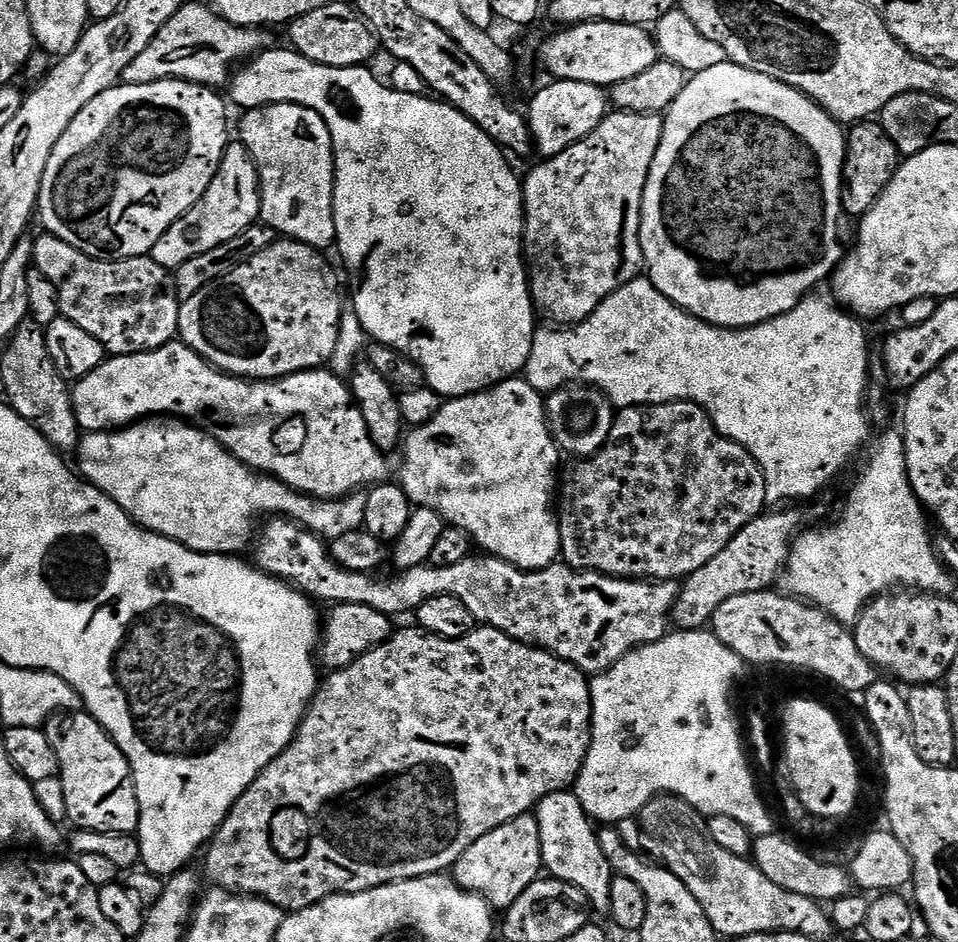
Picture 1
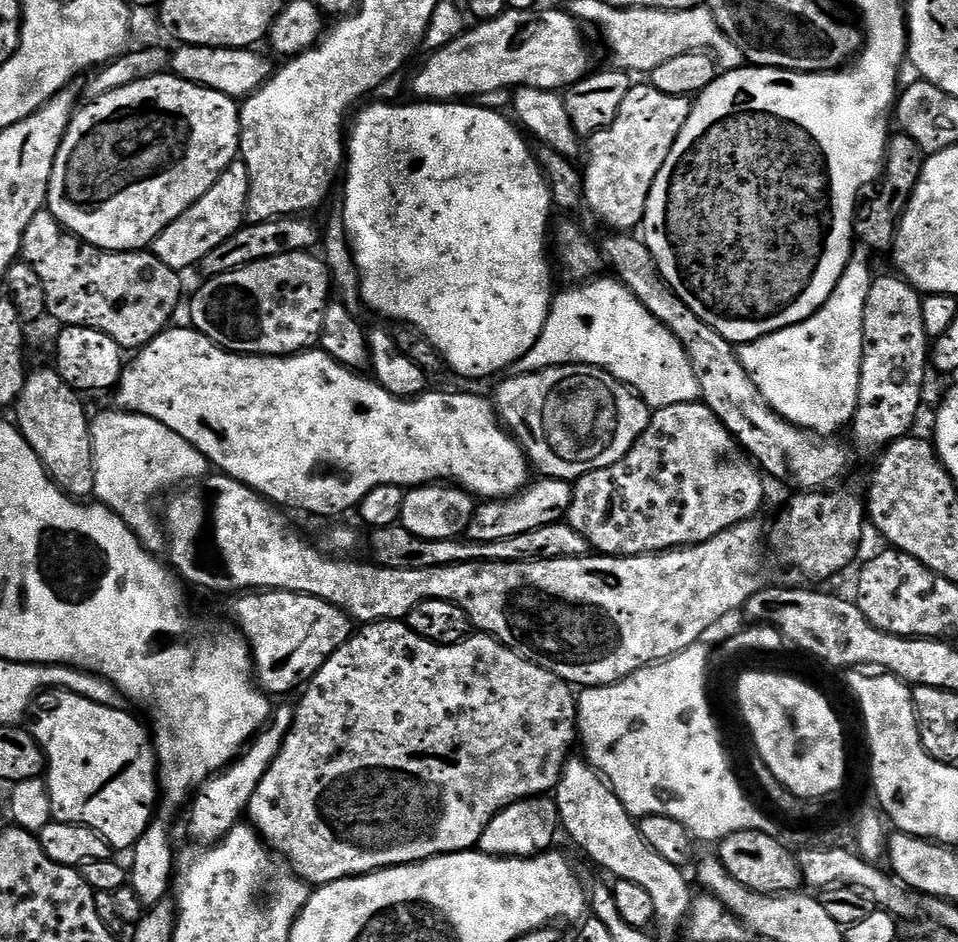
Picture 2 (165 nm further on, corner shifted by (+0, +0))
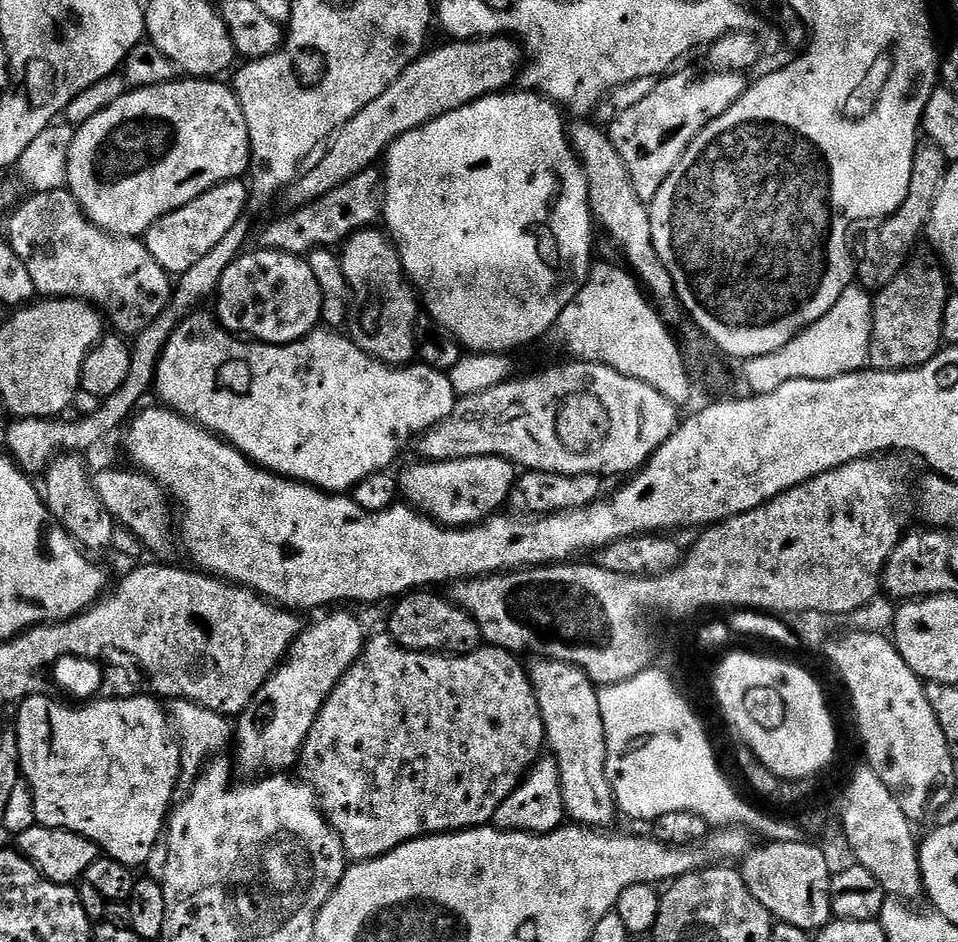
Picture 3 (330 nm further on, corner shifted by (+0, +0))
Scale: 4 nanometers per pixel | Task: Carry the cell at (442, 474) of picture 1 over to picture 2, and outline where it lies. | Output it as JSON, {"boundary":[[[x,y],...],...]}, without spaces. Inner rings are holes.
{"boundary":[[[169,326],[155,336],[146,347],[139,349],[136,356],[131,357],[130,363],[120,375],[120,382],[114,389],[114,397],[121,409],[125,412],[135,412],[137,416],[149,416],[162,426],[174,430],[174,434],[182,434],[186,442],[195,446],[207,458],[213,469],[219,470],[232,480],[242,482],[252,488],[258,495],[281,509],[293,508],[296,512],[309,512],[312,516],[336,516],[339,512],[348,512],[355,509],[378,486],[396,484],[402,489],[418,488],[426,484],[437,482],[451,482],[465,492],[481,501],[503,500],[523,492],[530,483],[530,465],[528,456],[521,450],[520,444],[500,422],[496,414],[493,401],[484,396],[475,396],[472,392],[435,392],[429,390],[423,396],[414,400],[400,400],[391,396],[375,379],[364,374],[357,374],[343,368],[333,356],[319,350],[309,350],[295,356],[244,356],[241,352],[228,352],[218,346],[206,334],[196,331],[191,326],[176,328]]]}

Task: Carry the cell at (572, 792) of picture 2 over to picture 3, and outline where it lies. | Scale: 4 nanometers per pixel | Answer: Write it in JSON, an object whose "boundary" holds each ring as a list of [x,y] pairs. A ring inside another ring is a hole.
{"boundary":[[[557,660],[535,661],[536,665],[530,668],[532,689],[538,702],[538,710],[542,714],[544,735],[547,747],[552,748],[560,771],[560,785],[562,786],[562,802],[564,815],[573,825],[597,830],[607,829],[608,823],[618,813],[618,792],[610,786],[610,778],[606,774],[606,730],[602,726],[602,710],[598,706],[598,688],[591,678],[581,668],[572,664],[563,664]]]}

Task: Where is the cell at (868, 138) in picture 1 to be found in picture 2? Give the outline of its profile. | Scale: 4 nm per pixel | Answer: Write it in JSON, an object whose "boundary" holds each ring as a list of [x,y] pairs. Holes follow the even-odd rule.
{"boundary":[[[897,131],[888,137],[888,149],[884,155],[884,170],[875,189],[876,196],[872,196],[868,201],[865,199],[859,205],[854,221],[854,236],[860,240],[865,249],[873,253],[887,253],[893,242],[896,241],[896,232],[900,228],[900,219],[904,217],[906,206],[912,197],[914,186],[924,169],[926,154],[906,133]]]}

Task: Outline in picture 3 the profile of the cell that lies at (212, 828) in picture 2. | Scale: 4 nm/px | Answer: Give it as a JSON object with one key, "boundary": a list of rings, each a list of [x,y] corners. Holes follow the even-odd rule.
{"boundary":[[[336,612],[333,616],[328,616],[325,620],[320,620],[317,624],[312,624],[303,629],[298,639],[292,643],[292,648],[288,651],[288,655],[285,656],[283,664],[280,665],[279,668],[276,669],[275,672],[272,673],[271,676],[265,680],[264,684],[258,690],[258,694],[254,694],[254,698],[248,705],[246,706],[246,710],[241,712],[238,717],[238,723],[234,728],[234,749],[236,748],[236,756],[234,755],[235,763],[238,765],[239,771],[240,768],[245,772],[245,777],[248,778],[256,778],[261,775],[265,771],[264,764],[268,764],[267,771],[272,774],[284,774],[289,770],[288,768],[295,769],[297,767],[298,761],[300,759],[300,752],[304,748],[304,743],[306,742],[306,738],[310,734],[310,730],[314,726],[314,722],[318,718],[318,714],[322,710],[322,706],[327,702],[330,698],[330,694],[336,687],[338,686],[338,682],[340,679],[344,677],[346,673],[350,670],[350,666],[354,666],[354,662],[356,659],[360,657],[360,651],[364,648],[366,643],[366,635],[364,636],[364,628],[360,625],[360,620],[356,616],[351,616],[348,612]]]}

